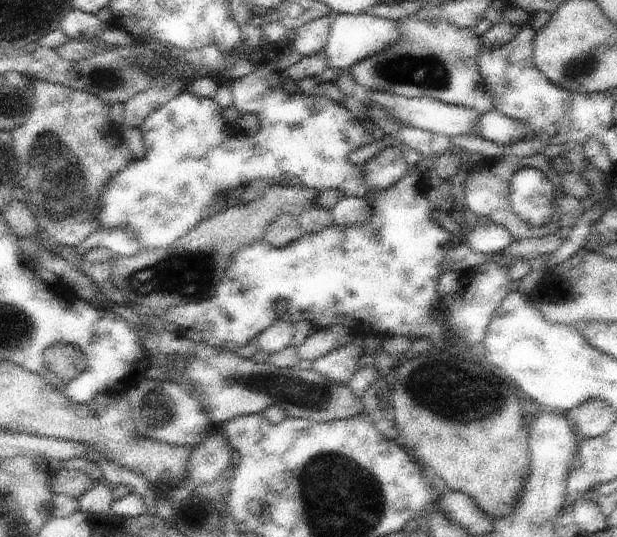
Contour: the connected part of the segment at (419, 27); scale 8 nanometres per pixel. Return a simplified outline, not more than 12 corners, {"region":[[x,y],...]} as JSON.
{"region":[[416,16],[349,69],[366,91],[495,110],[474,27]]}

